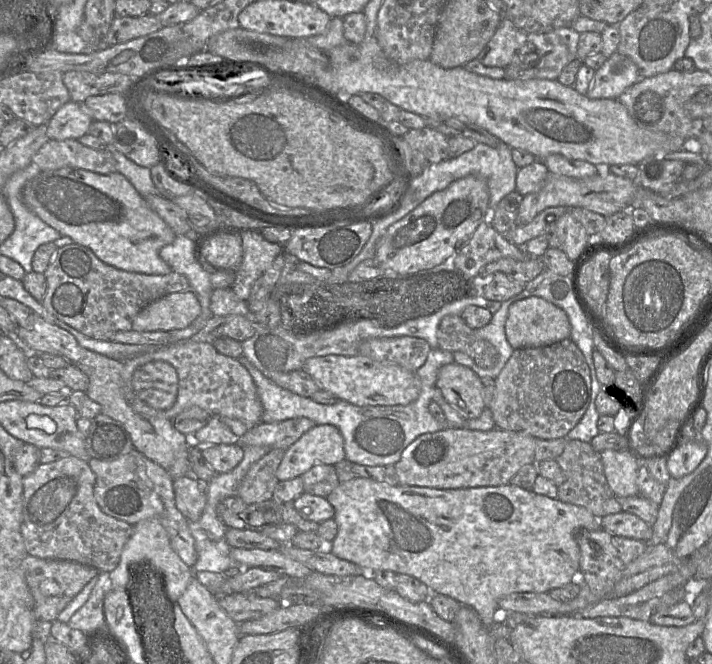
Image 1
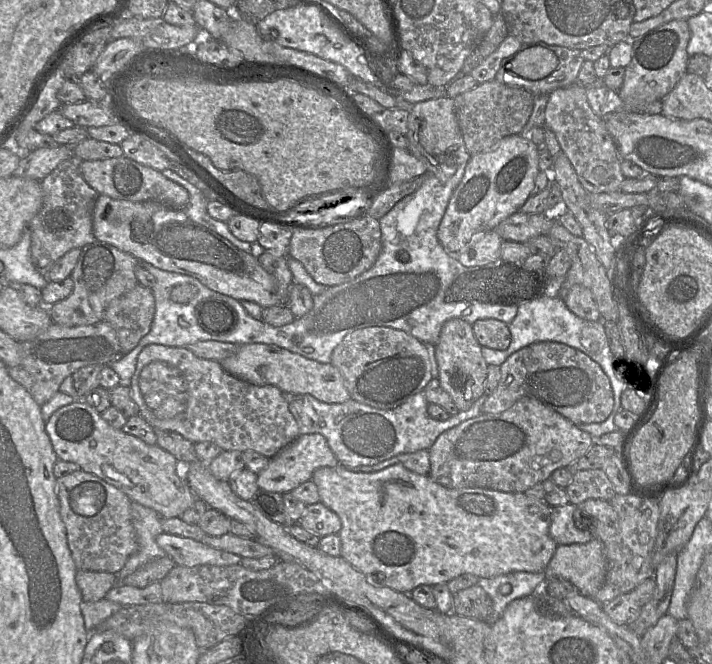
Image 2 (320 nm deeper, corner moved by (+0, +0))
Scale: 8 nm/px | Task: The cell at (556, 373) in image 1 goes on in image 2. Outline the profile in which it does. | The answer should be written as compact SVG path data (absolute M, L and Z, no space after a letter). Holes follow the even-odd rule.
M552 341L530 344L512 353L500 370L499 383L482 405L482 413L501 413L523 397L540 402L575 425L602 423L612 411L614 398L607 375L588 355L566 344Z

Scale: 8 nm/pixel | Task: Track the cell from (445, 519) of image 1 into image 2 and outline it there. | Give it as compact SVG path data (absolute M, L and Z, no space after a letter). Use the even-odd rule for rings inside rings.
M401 463L376 472L353 472L342 464L335 467L321 467L314 471L312 480L318 488L320 501L334 511L342 522L339 532L341 556L358 571L364 573L371 583L386 586L408 595L419 585L447 584L447 582L462 574L472 574L480 579L489 579L512 572L544 572L558 546L549 533L552 507L545 500L527 496L524 492L509 493L483 488L446 488L435 482L429 475L412 472Z

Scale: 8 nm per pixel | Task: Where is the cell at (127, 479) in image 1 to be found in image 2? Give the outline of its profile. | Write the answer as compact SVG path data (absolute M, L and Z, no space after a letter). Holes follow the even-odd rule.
M159 344L146 346L137 358L129 387L131 396L139 407L139 415L153 429L176 432L193 444L211 442L222 451L252 450L271 459L300 433L280 389L272 385L257 386L241 380L226 372L219 362L199 358L187 347Z

